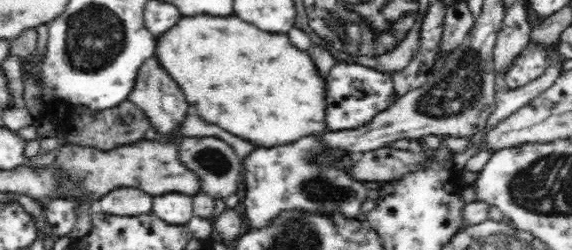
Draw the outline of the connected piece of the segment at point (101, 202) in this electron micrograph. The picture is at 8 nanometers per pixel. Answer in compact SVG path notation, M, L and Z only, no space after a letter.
M118 187L99 197L96 209L110 215L150 214L152 199L150 193L144 193L138 187Z

